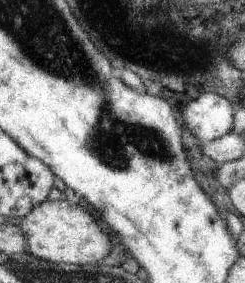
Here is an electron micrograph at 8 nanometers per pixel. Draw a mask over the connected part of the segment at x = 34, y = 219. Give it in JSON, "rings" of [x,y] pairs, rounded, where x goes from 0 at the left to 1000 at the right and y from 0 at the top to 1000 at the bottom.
{"rings":[[[273,700],[159,717],[86,774],[78,795],[106,834],[106,880],[94,890],[204,929],[392,936],[453,887],[453,845],[412,809],[396,774],[327,721],[306,724]]]}

